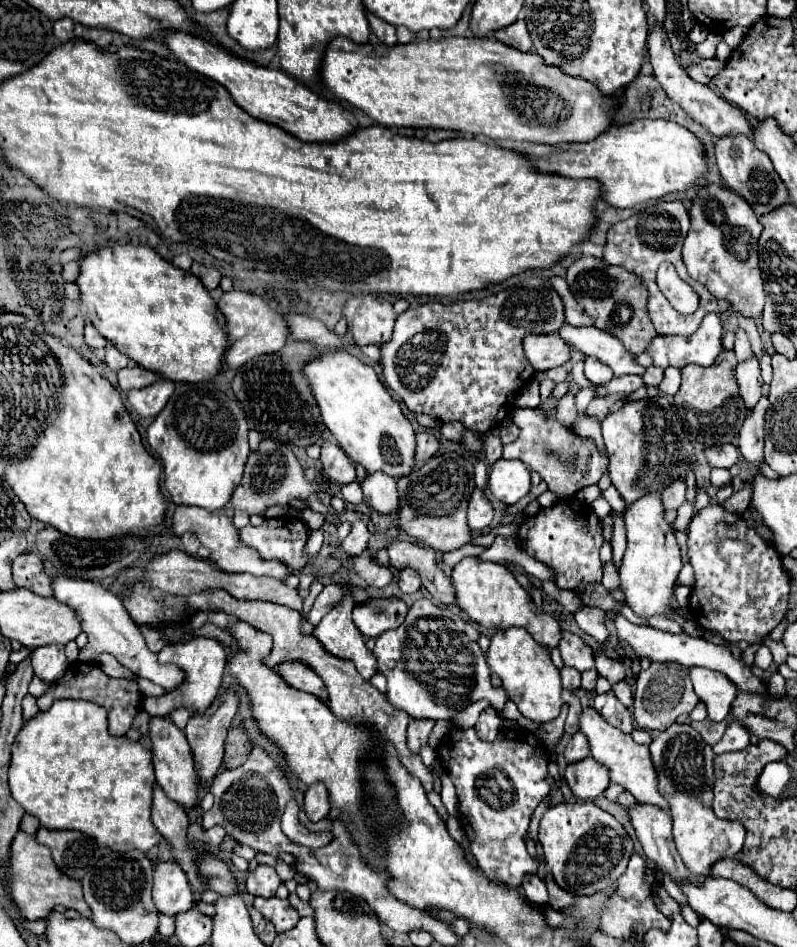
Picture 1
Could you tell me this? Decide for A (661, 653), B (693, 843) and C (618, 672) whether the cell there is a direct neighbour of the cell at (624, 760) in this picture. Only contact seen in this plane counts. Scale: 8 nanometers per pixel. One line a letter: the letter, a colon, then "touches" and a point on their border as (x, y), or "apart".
A: apart
B: touches (657, 778)
C: apart

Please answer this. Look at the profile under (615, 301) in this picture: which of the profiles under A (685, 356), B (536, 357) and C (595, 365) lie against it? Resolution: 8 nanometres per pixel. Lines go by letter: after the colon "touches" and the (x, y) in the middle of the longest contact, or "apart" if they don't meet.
A: touches (651, 342)
B: apart
C: apart

